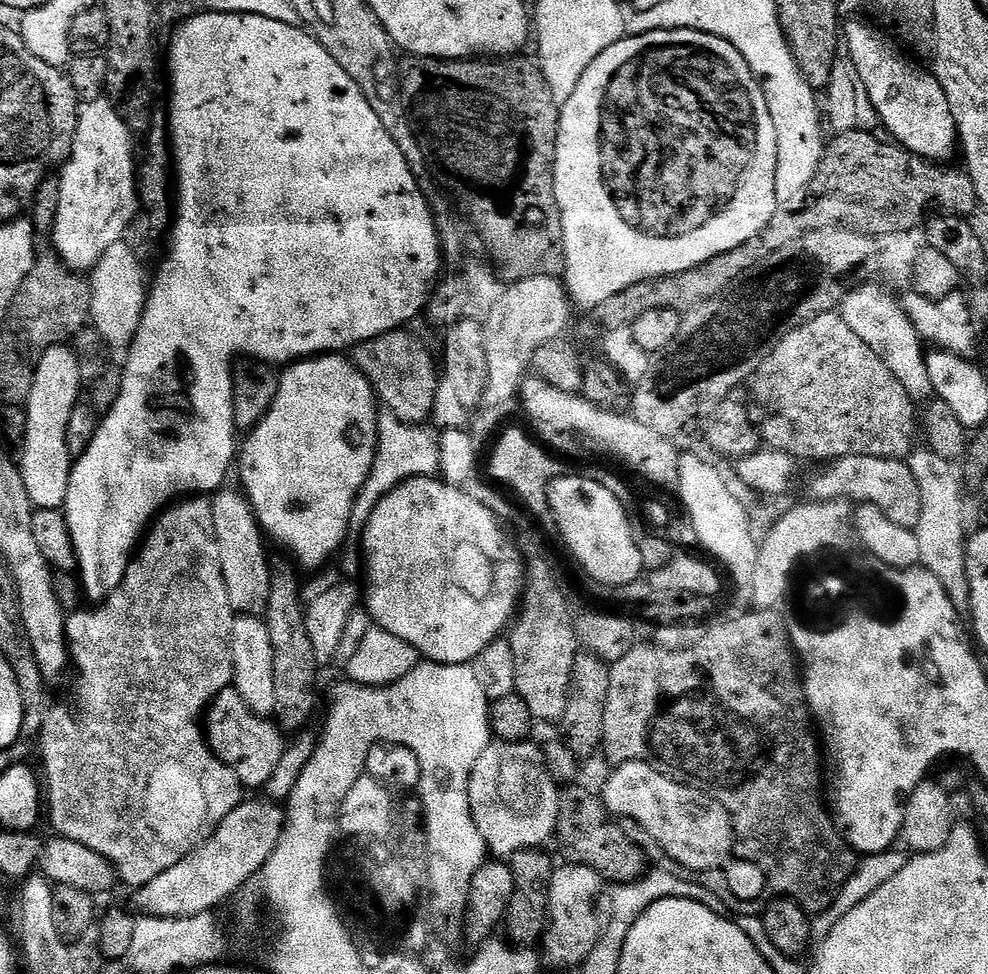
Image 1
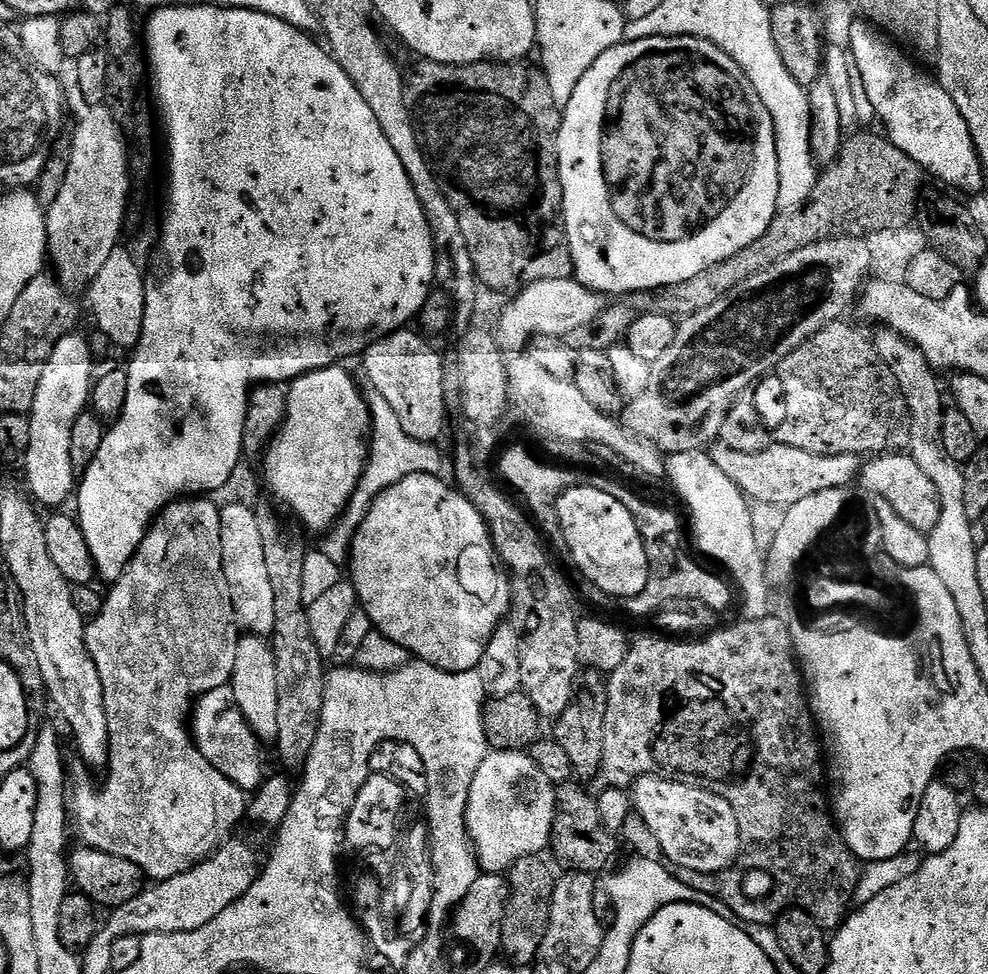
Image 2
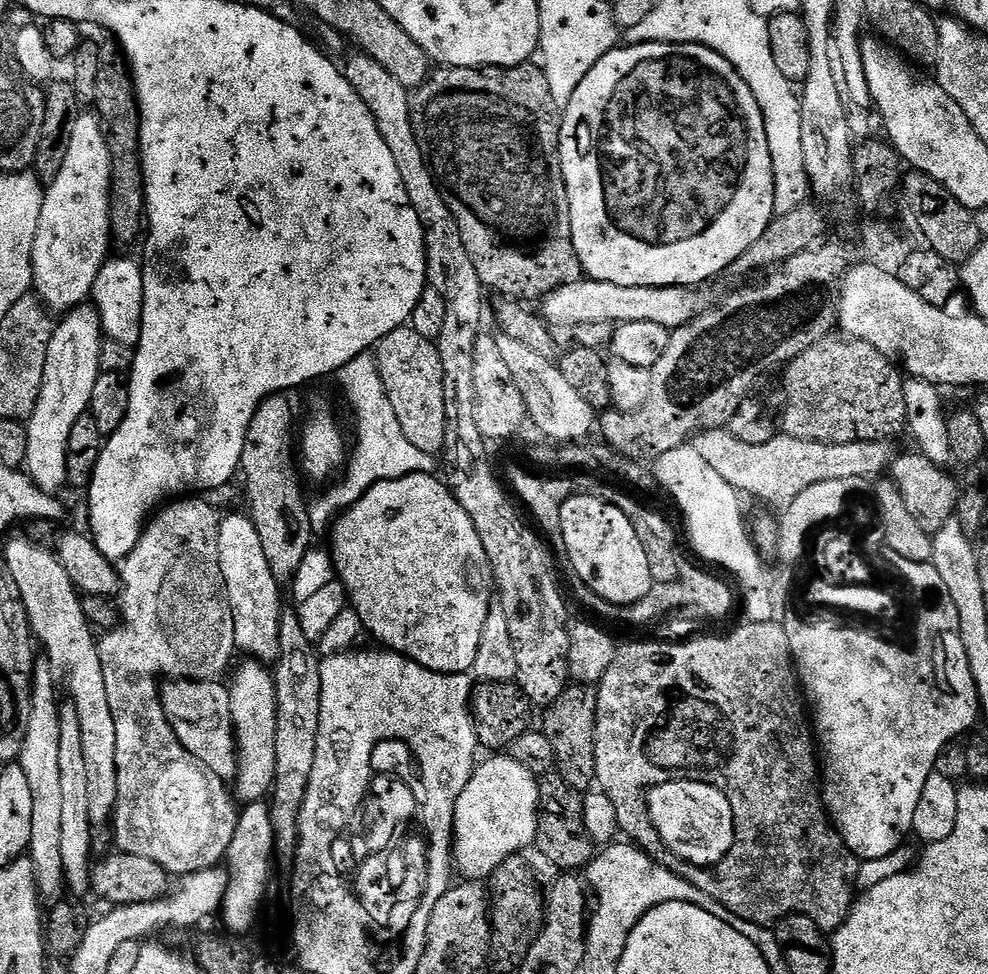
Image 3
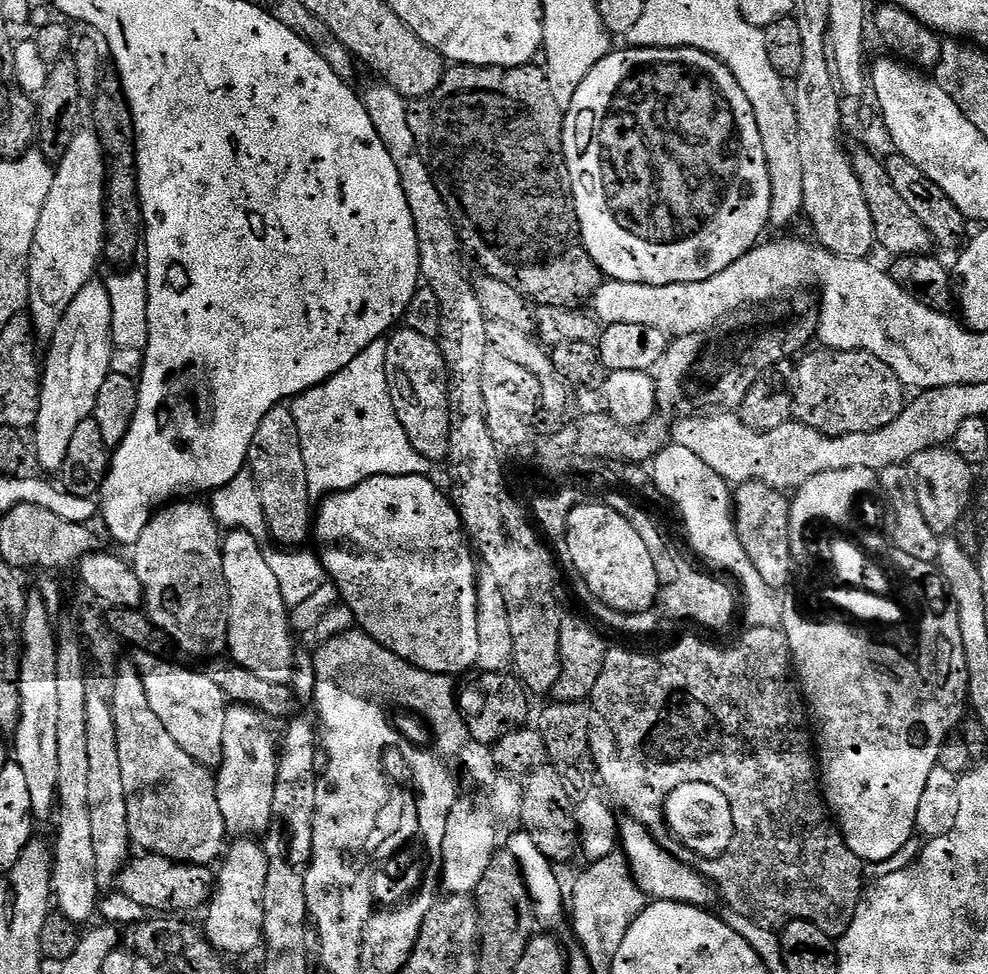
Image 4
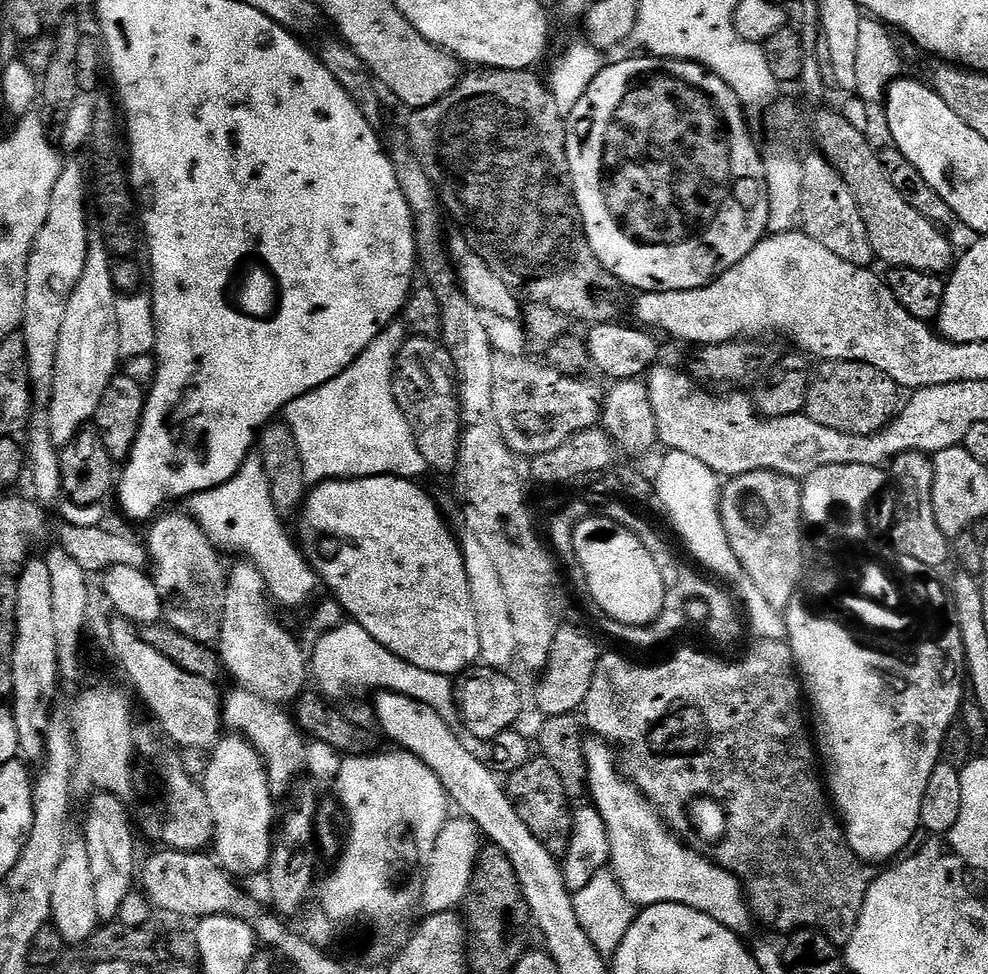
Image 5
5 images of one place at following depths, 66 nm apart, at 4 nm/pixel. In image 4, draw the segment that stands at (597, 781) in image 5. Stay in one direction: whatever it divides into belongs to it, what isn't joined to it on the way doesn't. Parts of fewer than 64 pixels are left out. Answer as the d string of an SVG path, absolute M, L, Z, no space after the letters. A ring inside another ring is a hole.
M624 818L618 824L618 844L632 867L632 877L645 897L657 900L673 900L679 904L693 904L695 908L707 909L714 898L714 888L696 868L683 864L679 855L672 855L662 848L642 826L631 818Z

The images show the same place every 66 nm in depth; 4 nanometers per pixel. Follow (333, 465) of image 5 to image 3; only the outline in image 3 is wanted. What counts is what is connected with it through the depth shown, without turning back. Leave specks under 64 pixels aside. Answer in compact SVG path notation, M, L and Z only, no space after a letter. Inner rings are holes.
M371 351L346 362L346 366L338 373L338 379L340 379L340 388L348 399L348 408L356 419L356 448L354 444L347 457L346 471L335 483L328 486L333 488L326 489L316 501L313 499L309 503L310 522L316 530L324 527L327 529L337 514L353 508L364 497L366 490L370 490L378 482L397 480L415 472L432 474L438 468L437 457L428 456L422 450L418 450L418 446L412 445L407 440L406 434L402 434L402 426L398 426L394 406L390 406L386 386L378 374L376 358Z

